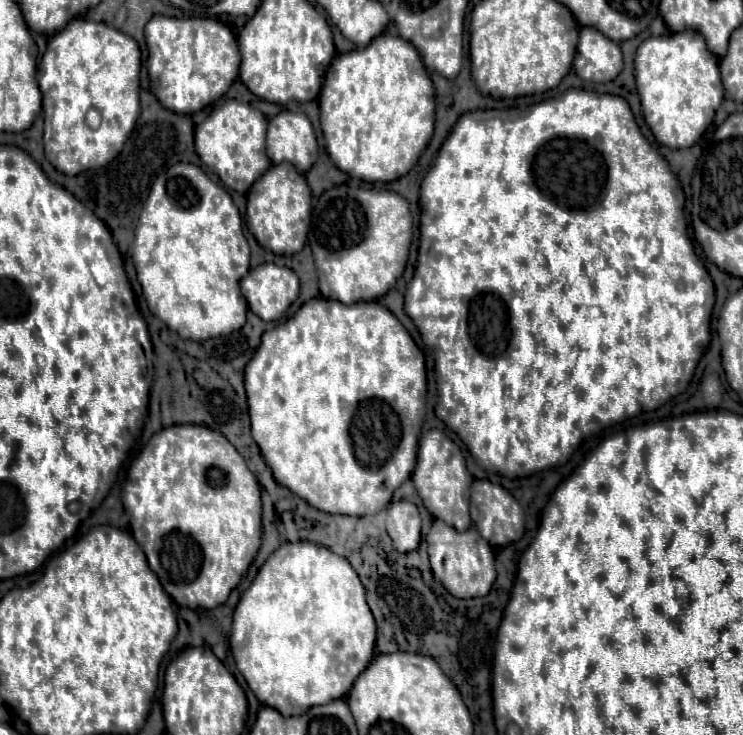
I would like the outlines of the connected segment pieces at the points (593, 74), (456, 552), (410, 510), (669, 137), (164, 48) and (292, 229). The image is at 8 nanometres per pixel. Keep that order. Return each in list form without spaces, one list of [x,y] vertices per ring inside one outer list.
[[[581,28],[573,68],[589,82],[611,82],[623,70],[623,54],[617,42],[595,28]]]
[[[434,519],[429,532],[431,532],[431,530],[437,530],[439,538],[441,538],[443,544],[447,546],[447,548],[443,550],[443,546],[439,546],[439,544],[431,544],[431,546],[429,546],[429,542],[427,542],[433,576],[435,576],[437,580],[441,580],[443,586],[445,586],[453,596],[457,596],[457,598],[479,598],[479,596],[485,596],[485,594],[488,594],[497,576],[495,569],[496,554],[492,546],[490,546],[473,527],[465,532],[458,532],[456,529],[448,526],[441,520]]]
[[[393,502],[387,508],[387,534],[401,552],[413,552],[421,542],[421,516],[413,502]]]
[[[697,30],[653,36],[641,42],[635,54],[635,78],[645,122],[655,140],[669,148],[693,146],[713,122],[715,110],[725,96],[719,62],[707,50],[707,44]]]
[[[153,16],[147,26],[145,26],[145,38],[147,38],[147,50],[149,50],[149,60],[147,60],[147,70],[149,70],[149,80],[153,86],[155,96],[159,102],[177,112],[177,114],[193,114],[205,108],[207,104],[219,100],[233,80],[239,74],[239,46],[233,36],[233,32],[221,24],[219,20],[213,18],[169,18],[169,16]]]
[[[291,164],[271,166],[247,194],[247,224],[263,248],[275,254],[297,254],[303,250],[311,222],[311,190],[303,174]]]

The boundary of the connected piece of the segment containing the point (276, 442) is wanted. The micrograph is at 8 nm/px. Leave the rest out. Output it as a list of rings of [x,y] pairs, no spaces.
[[[313,298],[305,302],[293,318],[263,334],[261,346],[257,348],[255,356],[245,368],[245,390],[247,390],[247,404],[251,416],[251,434],[259,444],[265,462],[271,466],[275,480],[287,486],[299,498],[307,500],[317,510],[329,514],[347,514],[347,516],[377,514],[391,502],[391,494],[399,486],[399,476],[403,484],[415,468],[418,440],[421,435],[419,422],[415,418],[425,412],[423,408],[427,398],[425,360],[423,353],[409,336],[409,332],[403,328],[403,324],[379,302],[357,302],[351,306],[327,298]]]

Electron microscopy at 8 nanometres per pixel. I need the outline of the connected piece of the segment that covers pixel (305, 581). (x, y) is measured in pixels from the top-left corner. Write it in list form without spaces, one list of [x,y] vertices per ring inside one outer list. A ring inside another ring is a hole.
[[[285,542],[267,558],[267,562],[261,566],[259,574],[255,576],[253,584],[243,592],[243,596],[241,596],[237,608],[235,608],[235,622],[233,622],[229,644],[231,644],[231,652],[233,652],[233,638],[235,638],[235,656],[233,658],[235,658],[237,670],[245,676],[249,688],[255,692],[259,702],[279,710],[283,716],[299,716],[299,714],[309,712],[311,706],[327,704],[331,700],[347,696],[347,692],[353,686],[355,678],[367,668],[367,664],[373,658],[373,652],[375,652],[375,632],[377,632],[377,626],[375,626],[373,614],[371,614],[371,610],[369,610],[369,606],[365,602],[363,584],[361,584],[357,572],[351,568],[351,564],[345,558],[341,558],[335,552],[331,552],[329,548],[313,544],[313,542],[297,542],[297,544]]]

